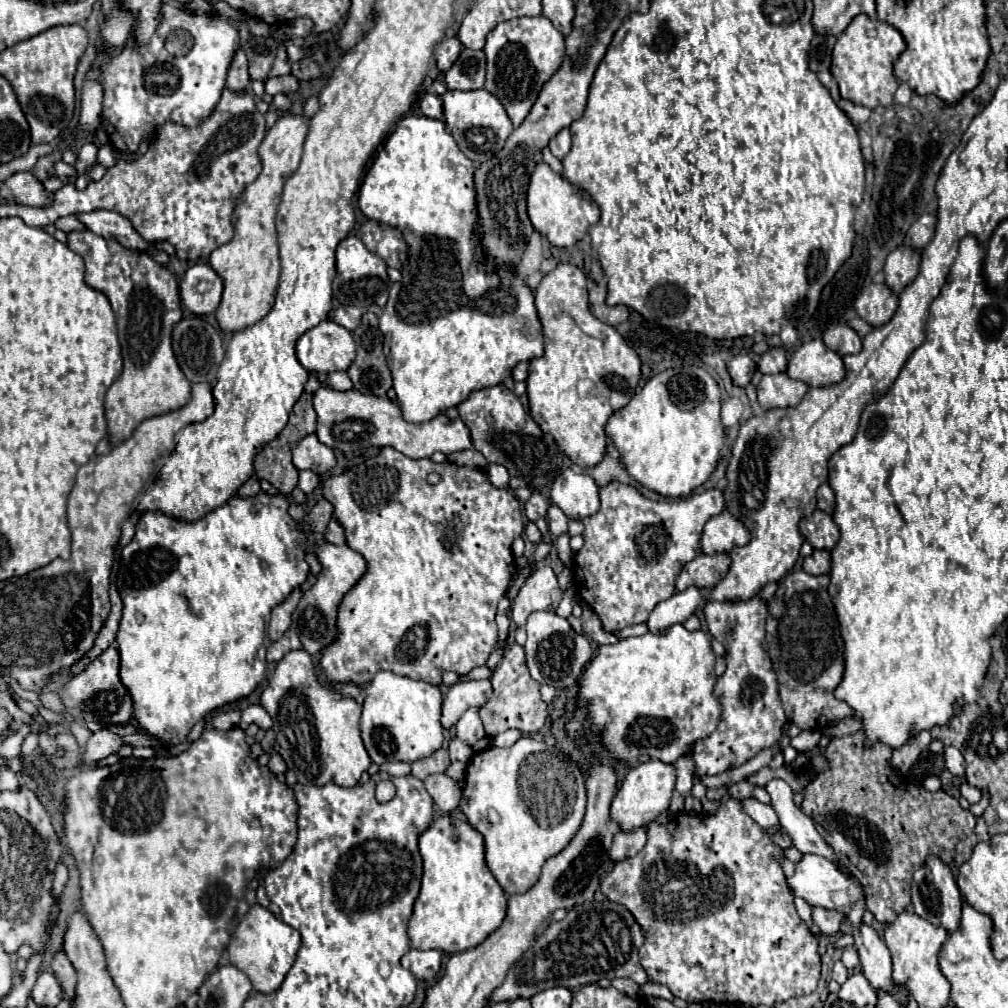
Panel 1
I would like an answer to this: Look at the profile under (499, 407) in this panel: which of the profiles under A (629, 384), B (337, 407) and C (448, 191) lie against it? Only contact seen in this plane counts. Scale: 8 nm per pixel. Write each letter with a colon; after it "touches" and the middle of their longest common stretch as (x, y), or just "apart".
A: touches (542, 429)
B: touches (468, 430)
C: touches (479, 389)

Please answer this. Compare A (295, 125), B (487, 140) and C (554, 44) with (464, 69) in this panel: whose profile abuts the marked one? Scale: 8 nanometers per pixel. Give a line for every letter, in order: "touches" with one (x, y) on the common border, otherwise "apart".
A: apart
B: touches (465, 90)
C: touches (485, 66)

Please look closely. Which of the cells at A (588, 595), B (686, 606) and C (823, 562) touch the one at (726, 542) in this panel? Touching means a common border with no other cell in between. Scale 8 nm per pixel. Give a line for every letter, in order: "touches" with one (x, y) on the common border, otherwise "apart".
A: touches (704, 526)
B: apart
C: apart

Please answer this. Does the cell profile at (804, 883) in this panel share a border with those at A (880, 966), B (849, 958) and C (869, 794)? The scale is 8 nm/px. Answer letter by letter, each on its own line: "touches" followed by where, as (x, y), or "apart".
A: touches (852, 907)
B: apart
C: touches (862, 884)

